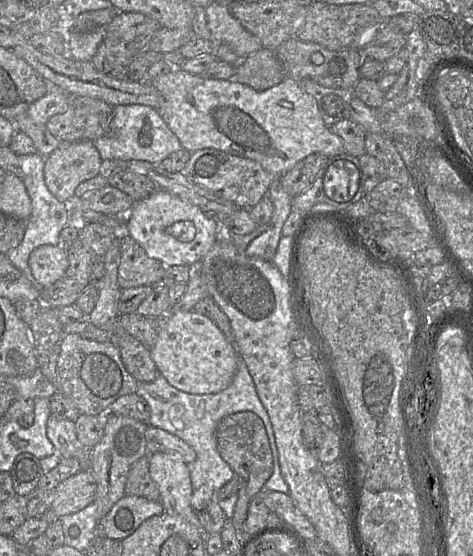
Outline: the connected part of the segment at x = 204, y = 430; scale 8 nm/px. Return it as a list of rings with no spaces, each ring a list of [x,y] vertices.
[[[239,360],[231,384],[225,390],[215,394],[190,394],[180,391],[170,385],[162,374],[159,374],[153,382],[139,382],[136,393],[145,399],[150,406],[151,416],[148,421],[150,426],[162,428],[178,436],[195,450],[197,458],[191,462],[192,474],[190,475],[193,490],[198,489],[203,484],[209,485],[214,490],[219,490],[235,476],[234,471],[218,452],[216,427],[218,422],[226,415],[238,411],[252,411],[265,424],[273,454],[273,472],[266,481],[264,489],[267,491],[289,493],[288,485],[281,475],[278,449],[272,423],[258,397],[254,381],[243,361]]]

